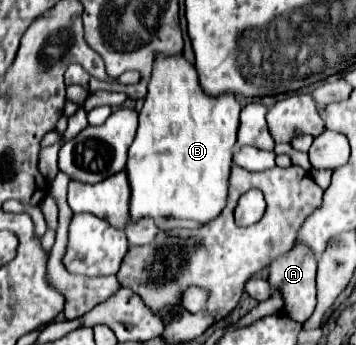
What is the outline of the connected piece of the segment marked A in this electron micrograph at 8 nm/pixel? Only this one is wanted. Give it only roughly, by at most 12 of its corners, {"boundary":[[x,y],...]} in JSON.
{"boundary":[[296,242],[268,268],[282,314],[304,324],[316,308],[316,256]]}

